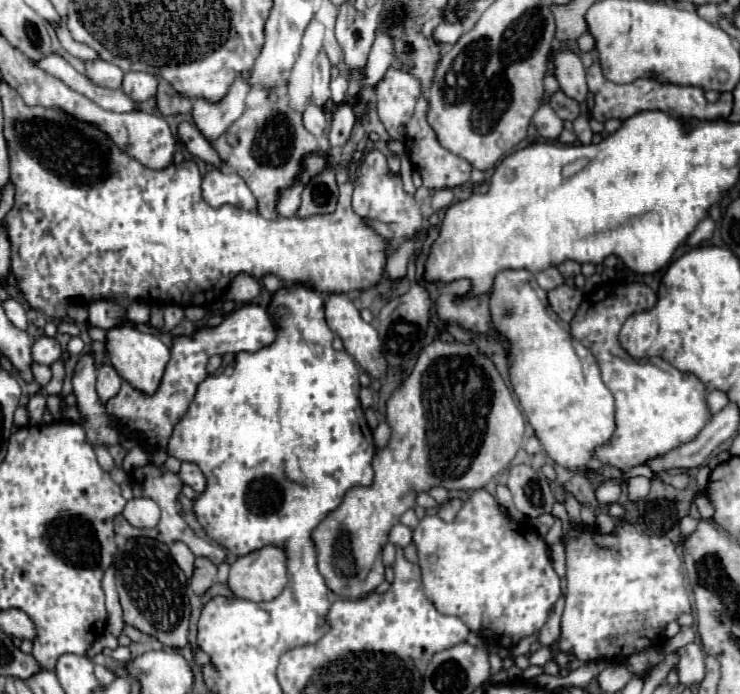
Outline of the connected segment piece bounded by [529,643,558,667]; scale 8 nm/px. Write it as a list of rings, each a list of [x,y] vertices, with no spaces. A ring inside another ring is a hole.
[[[553,643],[551,647],[541,647],[537,653],[532,653],[529,655],[529,661],[531,665],[541,666],[545,665],[547,661],[551,658],[552,652],[558,650],[558,644]]]

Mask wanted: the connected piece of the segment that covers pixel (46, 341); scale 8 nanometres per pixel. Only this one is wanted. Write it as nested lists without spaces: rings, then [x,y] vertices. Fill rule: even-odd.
[[[41,337],[33,343],[31,347],[31,355],[33,355],[33,361],[35,363],[41,363],[41,365],[51,365],[55,361],[61,359],[61,345],[57,339],[51,339],[51,337]]]

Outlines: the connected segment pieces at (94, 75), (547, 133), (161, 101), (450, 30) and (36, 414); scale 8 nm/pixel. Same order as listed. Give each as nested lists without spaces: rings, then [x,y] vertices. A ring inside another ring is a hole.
[[[95,59],[95,61],[85,61],[85,69],[87,69],[87,77],[101,87],[107,89],[119,89],[121,81],[123,81],[123,71],[103,59]]]
[[[543,103],[533,115],[533,125],[537,127],[537,133],[545,139],[557,139],[559,133],[563,131],[563,121],[555,115],[555,111],[547,103]]]
[[[159,79],[155,99],[157,99],[157,111],[161,115],[175,115],[175,113],[187,115],[187,113],[191,113],[191,99],[177,95],[165,79]]]
[[[443,23],[443,25],[435,27],[435,31],[433,31],[433,41],[437,41],[437,45],[453,45],[453,43],[461,37],[463,31],[465,31],[465,29],[463,29],[461,23],[453,23],[453,25]]]
[[[35,393],[31,401],[27,403],[27,413],[29,413],[29,423],[31,425],[41,425],[43,423],[43,411],[45,411],[45,397]]]

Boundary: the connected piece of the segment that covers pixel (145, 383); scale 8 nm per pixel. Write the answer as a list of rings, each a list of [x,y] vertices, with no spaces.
[[[123,321],[119,327],[111,327],[105,331],[105,349],[109,353],[109,359],[113,367],[119,371],[123,379],[127,379],[135,389],[145,391],[145,393],[155,393],[159,387],[159,381],[163,377],[165,365],[169,361],[169,347],[161,343],[155,335],[151,333],[141,333],[137,331],[131,321]]]

